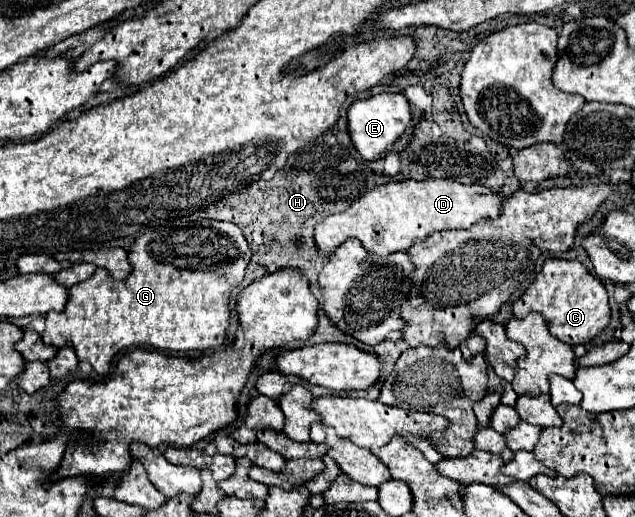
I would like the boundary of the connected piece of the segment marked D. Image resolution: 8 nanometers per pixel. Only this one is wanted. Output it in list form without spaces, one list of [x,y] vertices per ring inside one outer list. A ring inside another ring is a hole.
[[[402,180],[382,184],[360,200],[350,204],[344,212],[330,214],[314,230],[314,244],[318,254],[330,256],[348,238],[356,238],[362,246],[378,256],[404,252],[416,240],[422,240],[438,230],[470,228],[484,218],[498,218],[502,198],[480,184],[458,184],[452,180]]]

